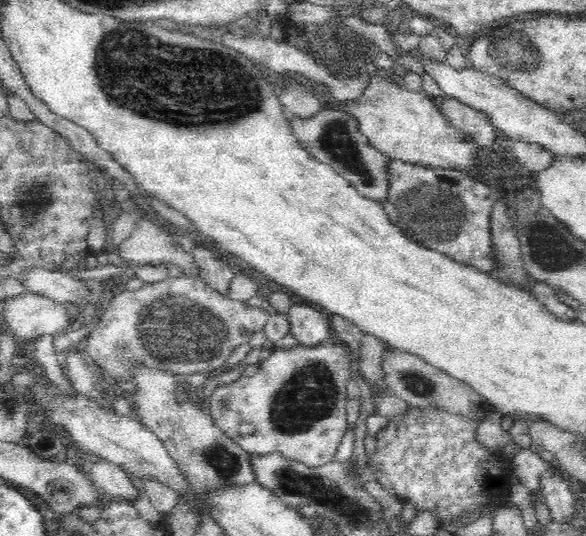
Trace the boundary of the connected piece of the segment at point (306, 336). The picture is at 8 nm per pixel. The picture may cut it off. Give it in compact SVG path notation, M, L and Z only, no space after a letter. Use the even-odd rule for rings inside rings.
M305 301L304 304L292 304L286 313L290 336L300 345L312 348L331 336L330 325L324 311L318 311Z

